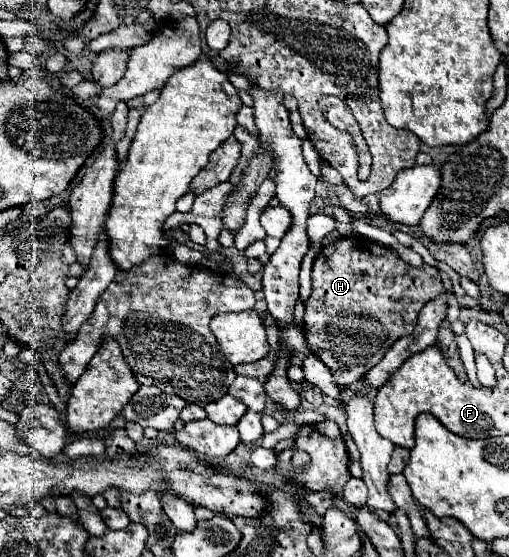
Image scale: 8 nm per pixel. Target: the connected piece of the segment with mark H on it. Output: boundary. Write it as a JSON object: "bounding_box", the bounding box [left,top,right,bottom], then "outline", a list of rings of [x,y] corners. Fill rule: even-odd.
{"bounding_box":[304,236,444,386],"outline":[[[346,236],[336,242],[322,246],[312,266],[312,294],[306,300],[304,338],[310,350],[330,368],[334,382],[348,386],[376,366],[388,346],[400,336],[406,336],[414,326],[422,304],[430,302],[444,290],[440,270],[428,264],[418,268],[406,264],[400,254],[364,236]]]}

